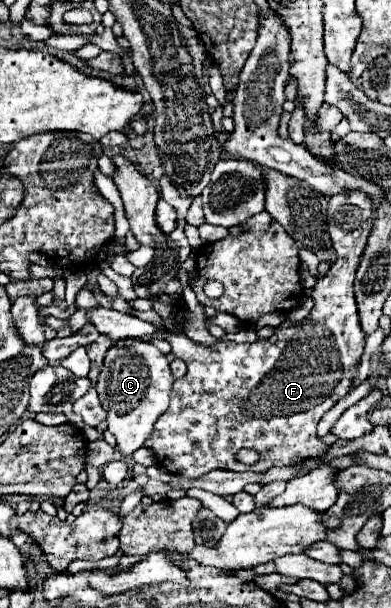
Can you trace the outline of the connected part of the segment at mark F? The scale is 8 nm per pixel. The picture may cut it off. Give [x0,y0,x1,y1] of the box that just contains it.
[144,191,374,479]

